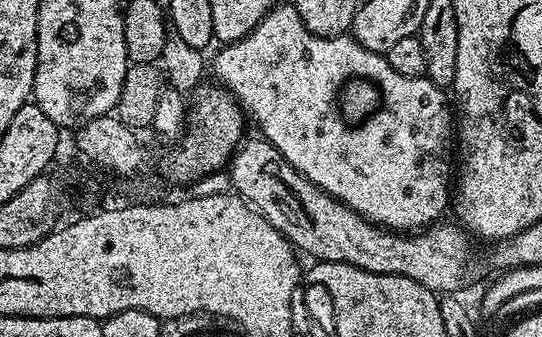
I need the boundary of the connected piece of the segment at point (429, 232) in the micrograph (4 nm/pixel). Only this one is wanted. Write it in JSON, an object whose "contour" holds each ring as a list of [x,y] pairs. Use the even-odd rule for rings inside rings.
{"contour":[[[263,137],[246,138],[238,147],[227,168],[231,187],[250,207],[260,213],[279,233],[292,243],[302,256],[310,255],[310,260],[322,263],[346,263],[355,265],[371,273],[384,275],[402,275],[411,277],[411,281],[419,281],[427,289],[435,293],[457,293],[465,283],[465,274],[469,271],[470,236],[456,222],[438,221],[432,227],[426,227],[416,234],[387,231],[369,219],[364,219],[355,209],[331,197],[323,189],[319,189],[303,173],[299,173],[289,164],[287,157],[275,149]]]}

